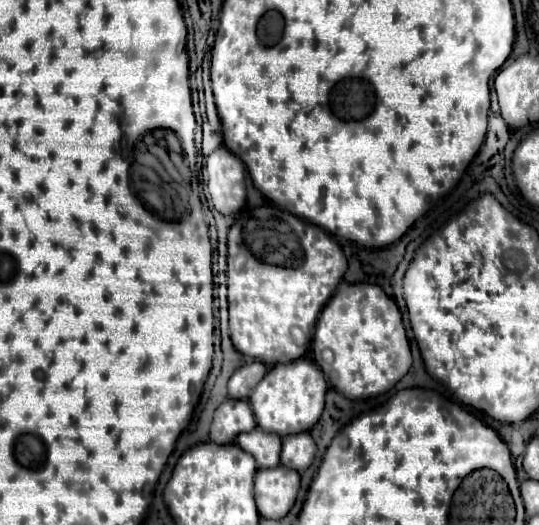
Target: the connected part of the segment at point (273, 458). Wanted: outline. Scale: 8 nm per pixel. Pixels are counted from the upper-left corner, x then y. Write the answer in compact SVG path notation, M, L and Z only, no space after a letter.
M260 427L238 435L238 445L256 459L258 469L280 465L282 439L274 433L266 433Z

